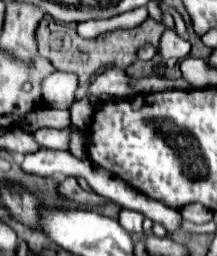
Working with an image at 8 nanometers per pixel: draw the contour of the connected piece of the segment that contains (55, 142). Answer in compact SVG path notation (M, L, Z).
M44 128L44 130L36 130L32 136L34 140L42 146L42 148L60 148L60 150L68 150L68 134L70 130L52 130L52 128Z

